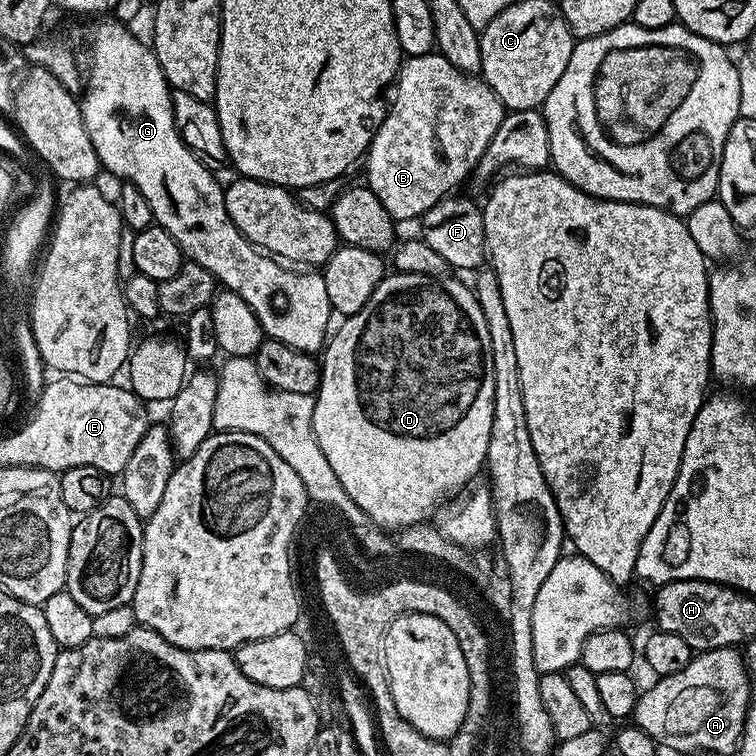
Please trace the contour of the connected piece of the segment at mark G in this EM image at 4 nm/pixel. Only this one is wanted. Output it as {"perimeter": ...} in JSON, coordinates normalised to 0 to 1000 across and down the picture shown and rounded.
{"perimeter":[[[152,24],[134,26],[138,28],[122,42],[122,91],[114,95],[106,132],[114,177],[119,177],[119,188],[124,188],[134,224],[160,233],[160,239],[188,251],[193,267],[198,267],[202,292],[230,313],[247,343],[272,352],[300,385],[312,386],[323,396],[349,433],[351,446],[401,466],[422,467],[437,443],[434,427],[442,422],[427,364],[418,357],[397,358],[377,352],[369,343],[341,331],[313,304],[296,271],[296,249],[280,234],[284,233],[282,224],[274,222],[233,176],[228,122],[205,67],[192,54],[190,60],[169,38],[173,36],[168,30]]]}

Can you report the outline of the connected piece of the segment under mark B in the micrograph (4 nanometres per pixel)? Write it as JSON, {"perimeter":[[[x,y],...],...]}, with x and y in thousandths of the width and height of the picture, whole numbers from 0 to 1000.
{"perimeter":[[[575,67],[565,69],[557,74],[541,74],[530,83],[528,97],[521,107],[521,118],[519,132],[512,139],[508,149],[508,160],[500,167],[500,172],[495,177],[495,183],[489,188],[487,200],[480,208],[479,218],[481,217],[481,233],[484,246],[500,262],[500,267],[505,267],[505,272],[511,272],[511,278],[519,286],[520,292],[530,294],[529,291],[554,292],[563,278],[569,278],[569,272],[574,272],[579,266],[589,263],[594,257],[602,255],[603,249],[620,231],[628,229],[630,217],[638,209],[638,204],[643,204],[643,198],[648,193],[648,188],[653,183],[653,177],[659,177],[659,167],[664,167],[669,144],[667,138],[659,130],[659,124],[653,124],[653,119],[648,119],[648,114],[639,103],[630,98],[620,98],[606,93],[601,87],[595,87],[595,82],[590,82],[590,77],[578,71]]]}

